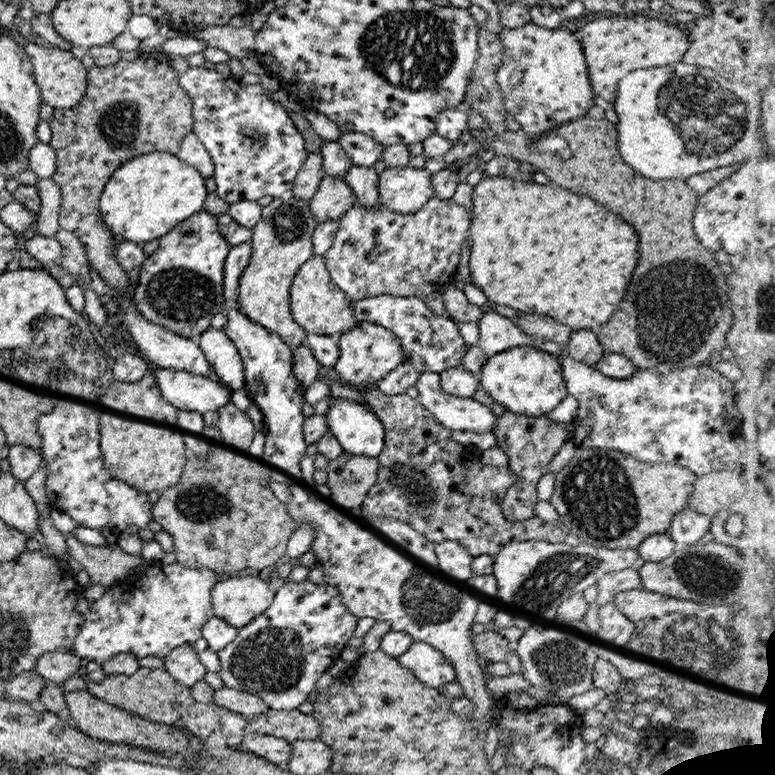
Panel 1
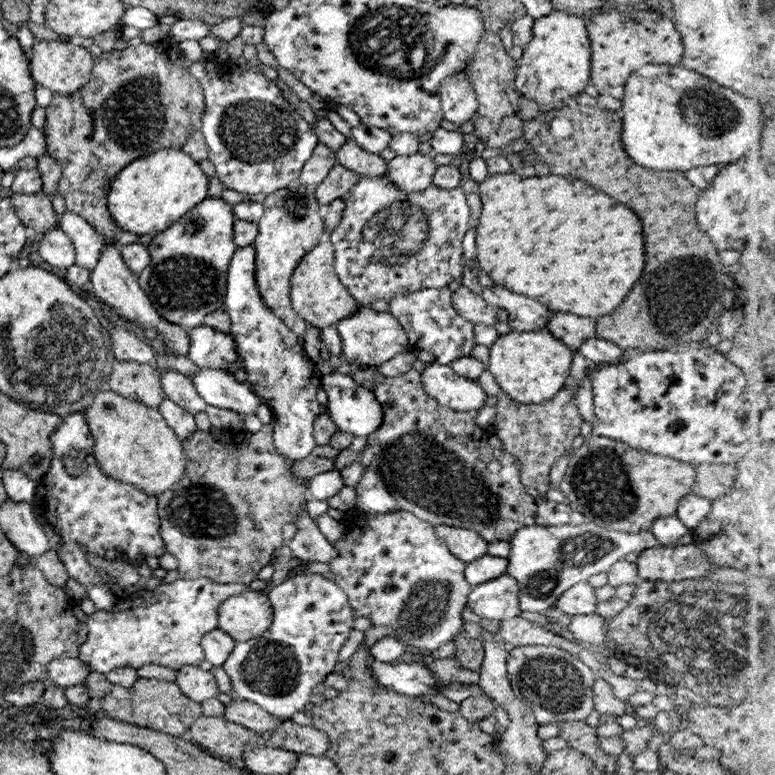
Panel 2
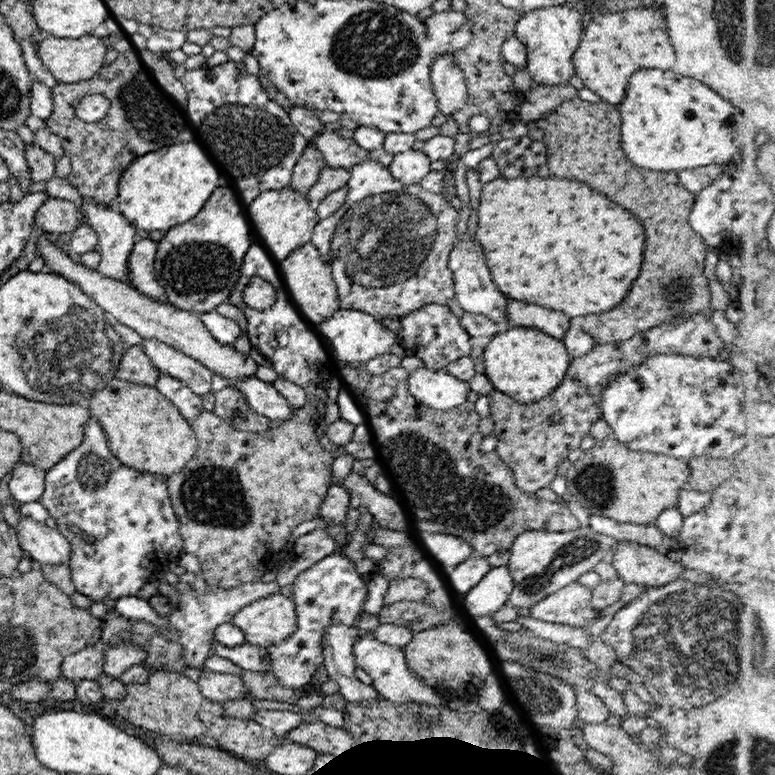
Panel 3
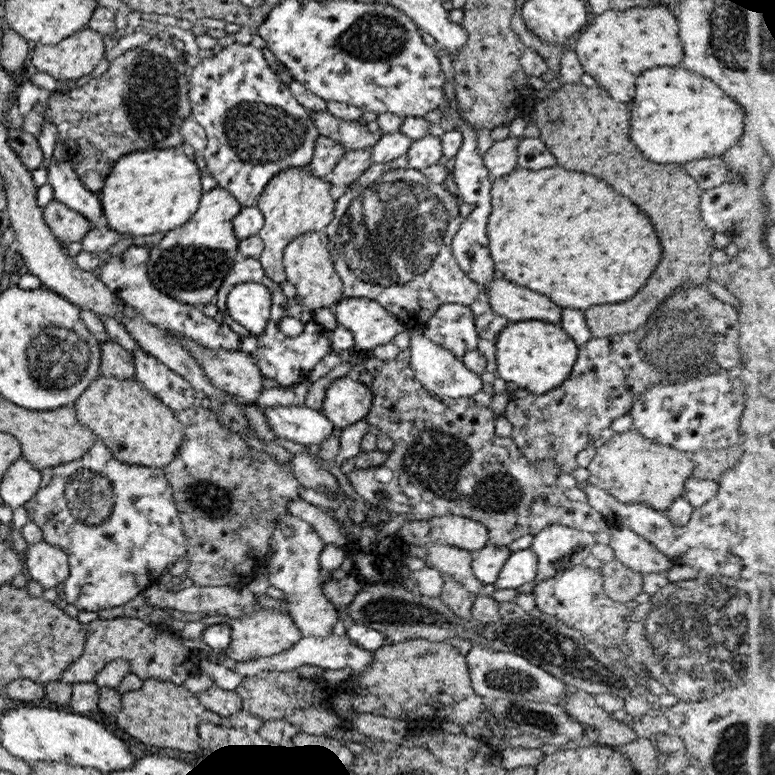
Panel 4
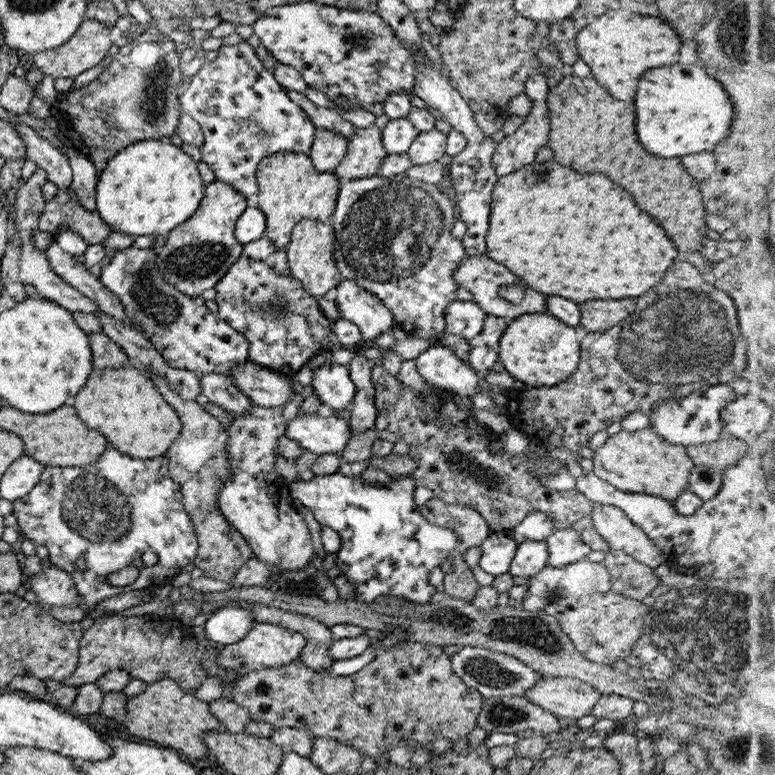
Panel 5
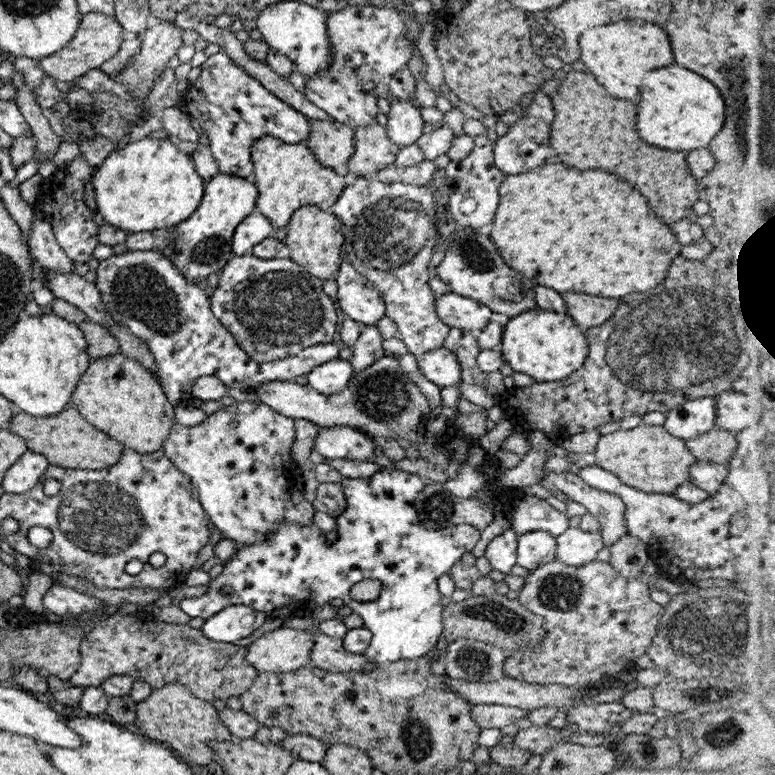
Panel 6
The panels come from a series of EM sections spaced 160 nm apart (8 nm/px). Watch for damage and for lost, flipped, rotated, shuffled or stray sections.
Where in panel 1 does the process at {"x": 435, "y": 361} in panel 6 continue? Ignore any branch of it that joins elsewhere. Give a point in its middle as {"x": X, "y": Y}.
{"x": 466, "y": 415}

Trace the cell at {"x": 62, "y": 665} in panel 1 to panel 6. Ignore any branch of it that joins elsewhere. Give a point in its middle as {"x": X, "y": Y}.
{"x": 152, "y": 652}

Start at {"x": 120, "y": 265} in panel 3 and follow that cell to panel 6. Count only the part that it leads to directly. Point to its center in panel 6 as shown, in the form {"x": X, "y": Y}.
{"x": 6, "y": 115}

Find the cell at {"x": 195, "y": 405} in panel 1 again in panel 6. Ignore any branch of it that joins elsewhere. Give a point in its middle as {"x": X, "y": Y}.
{"x": 346, "y": 443}

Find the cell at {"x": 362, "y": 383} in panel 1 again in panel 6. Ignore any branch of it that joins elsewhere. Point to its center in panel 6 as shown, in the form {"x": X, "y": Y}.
{"x": 359, "y": 299}

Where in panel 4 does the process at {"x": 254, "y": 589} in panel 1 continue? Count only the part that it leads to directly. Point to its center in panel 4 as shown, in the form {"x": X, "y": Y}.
{"x": 264, "y": 634}

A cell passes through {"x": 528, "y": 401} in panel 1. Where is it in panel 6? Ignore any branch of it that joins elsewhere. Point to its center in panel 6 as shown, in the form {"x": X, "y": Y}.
{"x": 549, "y": 347}

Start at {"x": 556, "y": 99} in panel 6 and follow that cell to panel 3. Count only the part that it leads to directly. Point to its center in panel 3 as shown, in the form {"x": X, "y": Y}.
{"x": 581, "y": 139}

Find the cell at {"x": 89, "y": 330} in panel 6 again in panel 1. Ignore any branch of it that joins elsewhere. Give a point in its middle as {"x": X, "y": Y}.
{"x": 142, "y": 401}

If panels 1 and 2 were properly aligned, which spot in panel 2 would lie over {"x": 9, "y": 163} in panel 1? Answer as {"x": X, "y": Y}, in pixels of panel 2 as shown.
{"x": 12, "y": 155}

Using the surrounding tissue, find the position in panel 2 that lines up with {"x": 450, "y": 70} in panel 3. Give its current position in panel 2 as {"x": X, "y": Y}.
{"x": 459, "y": 65}

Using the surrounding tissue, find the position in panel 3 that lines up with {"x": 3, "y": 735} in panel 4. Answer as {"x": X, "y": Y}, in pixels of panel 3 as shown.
{"x": 9, "y": 732}

